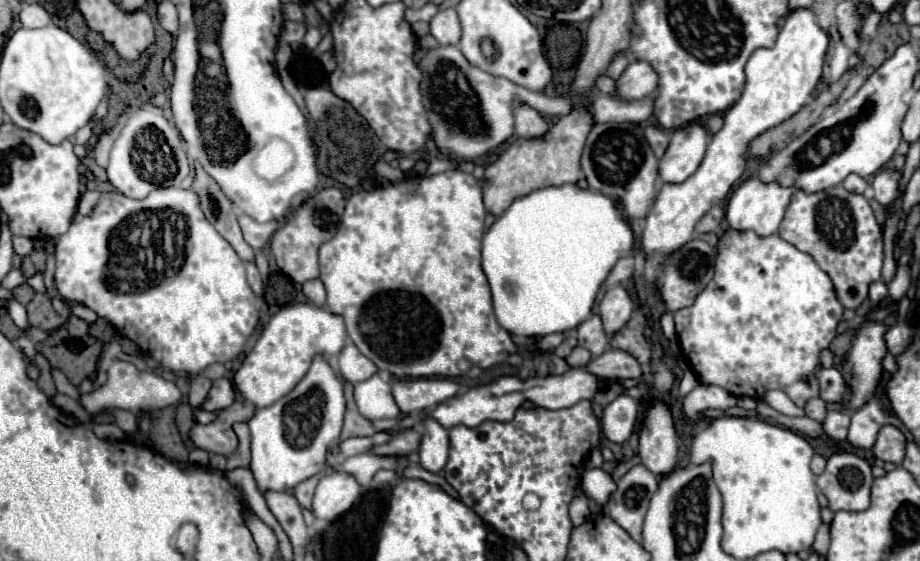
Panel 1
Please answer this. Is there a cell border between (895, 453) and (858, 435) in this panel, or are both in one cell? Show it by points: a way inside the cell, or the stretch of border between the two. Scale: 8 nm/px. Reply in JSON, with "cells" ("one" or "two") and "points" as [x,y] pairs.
{"cells":"two","points":[[872,450],[875,446],[879,431],[881,430],[881,427],[883,427],[883,425],[896,425],[899,429],[905,431]]}

